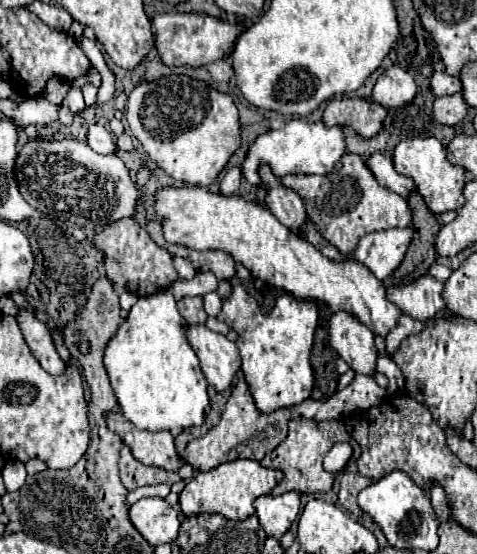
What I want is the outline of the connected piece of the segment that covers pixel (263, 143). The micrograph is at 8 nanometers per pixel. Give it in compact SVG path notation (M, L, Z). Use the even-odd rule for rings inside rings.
M292 118L282 130L270 130L248 146L248 154L242 162L242 174L252 186L262 184L258 176L262 166L270 166L278 178L284 178L286 174L330 174L334 164L344 156L344 148L344 128L326 128L322 122L308 124L302 118Z

